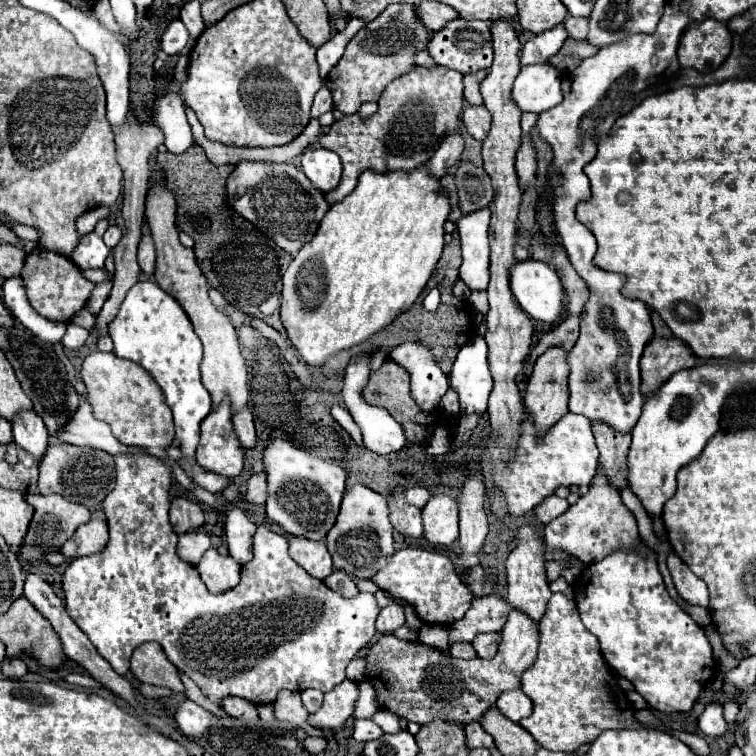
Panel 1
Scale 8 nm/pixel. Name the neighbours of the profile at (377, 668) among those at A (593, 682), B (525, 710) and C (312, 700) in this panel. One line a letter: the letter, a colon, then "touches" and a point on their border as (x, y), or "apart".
A: touches (535, 658)
B: touches (506, 690)
C: apart

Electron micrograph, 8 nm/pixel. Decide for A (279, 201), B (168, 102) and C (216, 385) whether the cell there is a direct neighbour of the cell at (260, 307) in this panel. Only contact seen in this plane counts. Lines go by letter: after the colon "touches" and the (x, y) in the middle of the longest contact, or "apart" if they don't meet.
A: touches (250, 221)
B: touches (182, 151)
C: touches (175, 203)

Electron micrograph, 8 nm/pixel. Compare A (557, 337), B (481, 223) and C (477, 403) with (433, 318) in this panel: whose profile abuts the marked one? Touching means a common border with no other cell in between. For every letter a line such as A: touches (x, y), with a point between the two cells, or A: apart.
A: apart
B: touches (461, 252)
C: touches (457, 353)

